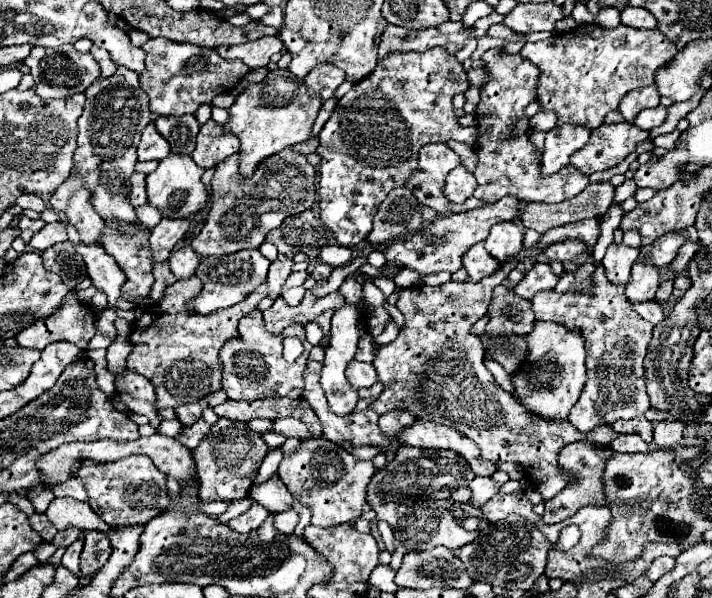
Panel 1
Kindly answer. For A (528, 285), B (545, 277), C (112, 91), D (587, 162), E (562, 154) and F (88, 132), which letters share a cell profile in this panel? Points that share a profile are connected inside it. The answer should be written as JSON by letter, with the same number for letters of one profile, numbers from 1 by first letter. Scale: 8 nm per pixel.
{"A":1,"B":1,"C":2,"D":3,"E":4,"F":2}

